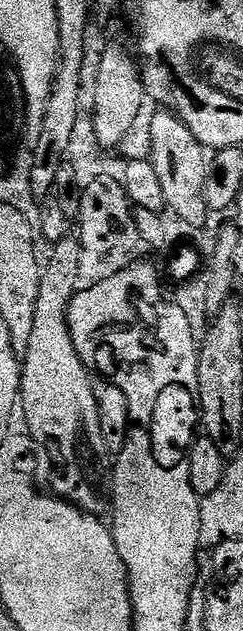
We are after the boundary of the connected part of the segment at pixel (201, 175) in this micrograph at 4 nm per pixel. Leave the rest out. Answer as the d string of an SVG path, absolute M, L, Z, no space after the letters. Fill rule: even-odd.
M164 109L156 112L158 115L149 123L149 152L147 158L152 163L155 173L163 188L163 197L170 208L176 208L182 213L206 210L204 183L209 176L210 164L207 162L206 148L183 125L181 118Z

